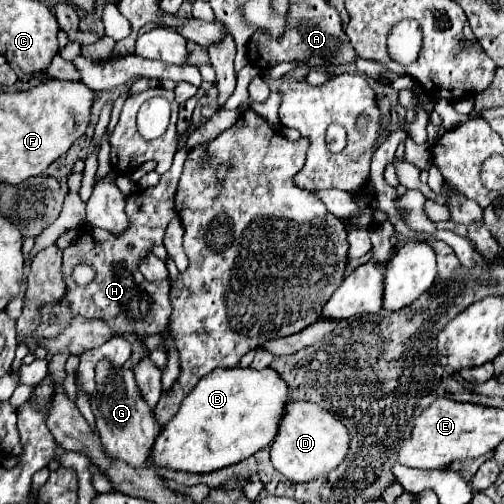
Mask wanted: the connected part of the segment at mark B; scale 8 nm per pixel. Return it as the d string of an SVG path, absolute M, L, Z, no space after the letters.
M217 368L197 382L177 414L161 428L149 460L159 468L189 474L207 474L247 460L273 442L285 404L287 384L275 370Z

